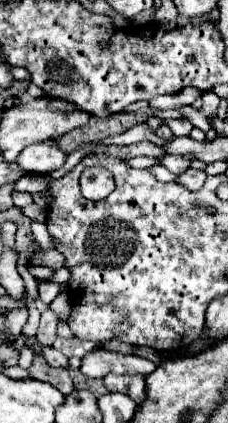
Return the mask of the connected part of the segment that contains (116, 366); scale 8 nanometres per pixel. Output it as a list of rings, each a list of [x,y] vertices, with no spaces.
[[[90,350],[82,358],[80,372],[86,378],[104,378],[106,374],[150,374],[156,370],[156,364],[140,356],[124,356],[110,350]]]

